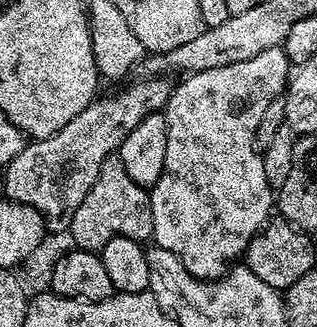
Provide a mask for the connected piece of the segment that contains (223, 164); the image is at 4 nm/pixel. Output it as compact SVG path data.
M282 46L265 48L263 52L257 52L255 56L249 56L247 60L225 64L221 68L209 68L196 74L188 73L183 83L176 85L171 92L171 98L167 101L165 113L167 116L167 139L165 140L165 168L157 180L157 184L150 187L151 211L153 212L153 242L154 245L173 252L185 264L185 268L200 280L218 280L227 273L229 264L242 259L247 252L247 245L267 225L273 214L273 190L265 180L265 168L263 167L263 155L255 147L255 133L257 124L261 124L261 116L265 116L265 108L274 98L280 97L286 91L287 83L293 73L293 67L287 53Z

